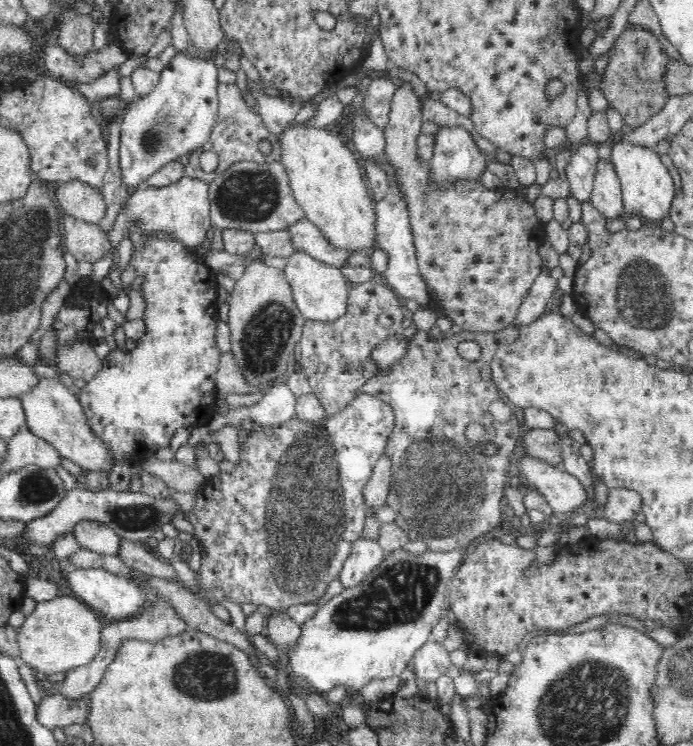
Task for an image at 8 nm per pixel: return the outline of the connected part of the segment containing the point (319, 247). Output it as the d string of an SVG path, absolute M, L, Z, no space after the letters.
M308 219L295 222L288 227L296 250L307 252L312 258L334 268L342 269L359 248L336 246L327 236Z

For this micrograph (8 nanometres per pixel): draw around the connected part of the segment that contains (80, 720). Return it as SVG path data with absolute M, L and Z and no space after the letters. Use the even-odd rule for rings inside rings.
M58 691L42 698L37 706L38 720L51 729L85 725L93 709L93 691L84 691L80 696L66 696Z

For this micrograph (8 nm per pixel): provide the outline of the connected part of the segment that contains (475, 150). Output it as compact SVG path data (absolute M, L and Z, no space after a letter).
M456 127L436 135L436 146L430 160L435 178L478 178L477 175L484 168L484 156L471 135L471 132Z

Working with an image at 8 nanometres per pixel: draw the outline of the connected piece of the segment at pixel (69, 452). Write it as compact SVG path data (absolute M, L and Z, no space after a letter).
M40 379L38 386L22 395L20 399L26 413L27 427L36 436L51 442L63 458L76 463L84 473L101 474L108 479L118 457L115 456L115 450L109 442L100 434L96 434L79 397L76 397L60 381Z

